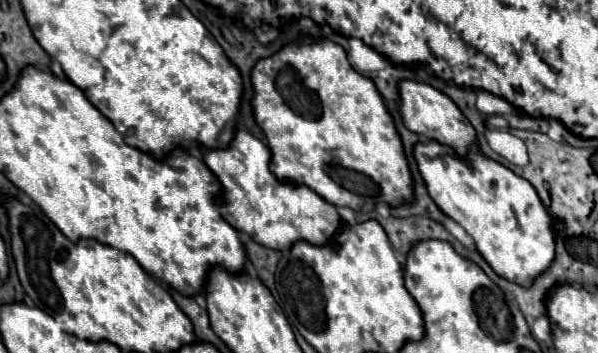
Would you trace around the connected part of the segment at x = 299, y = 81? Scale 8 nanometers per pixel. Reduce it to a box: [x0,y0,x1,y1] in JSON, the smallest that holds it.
[251,39,413,211]

